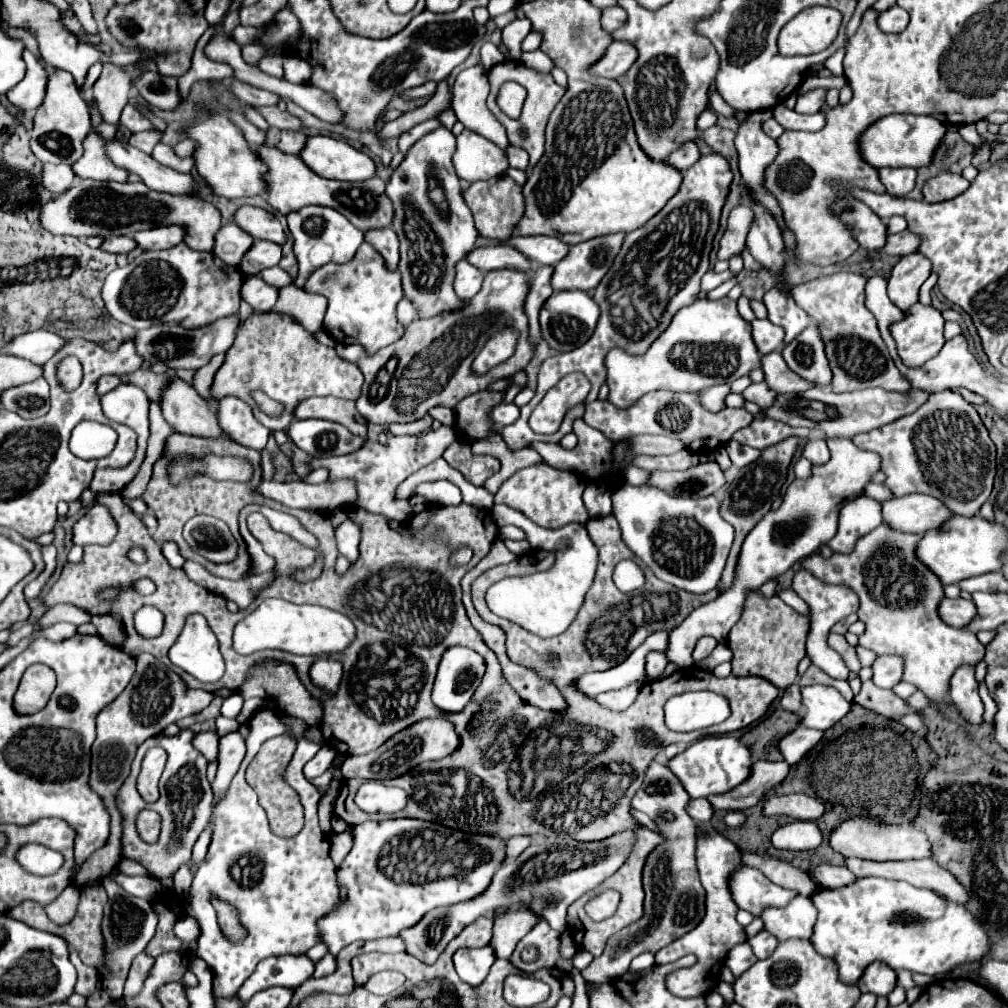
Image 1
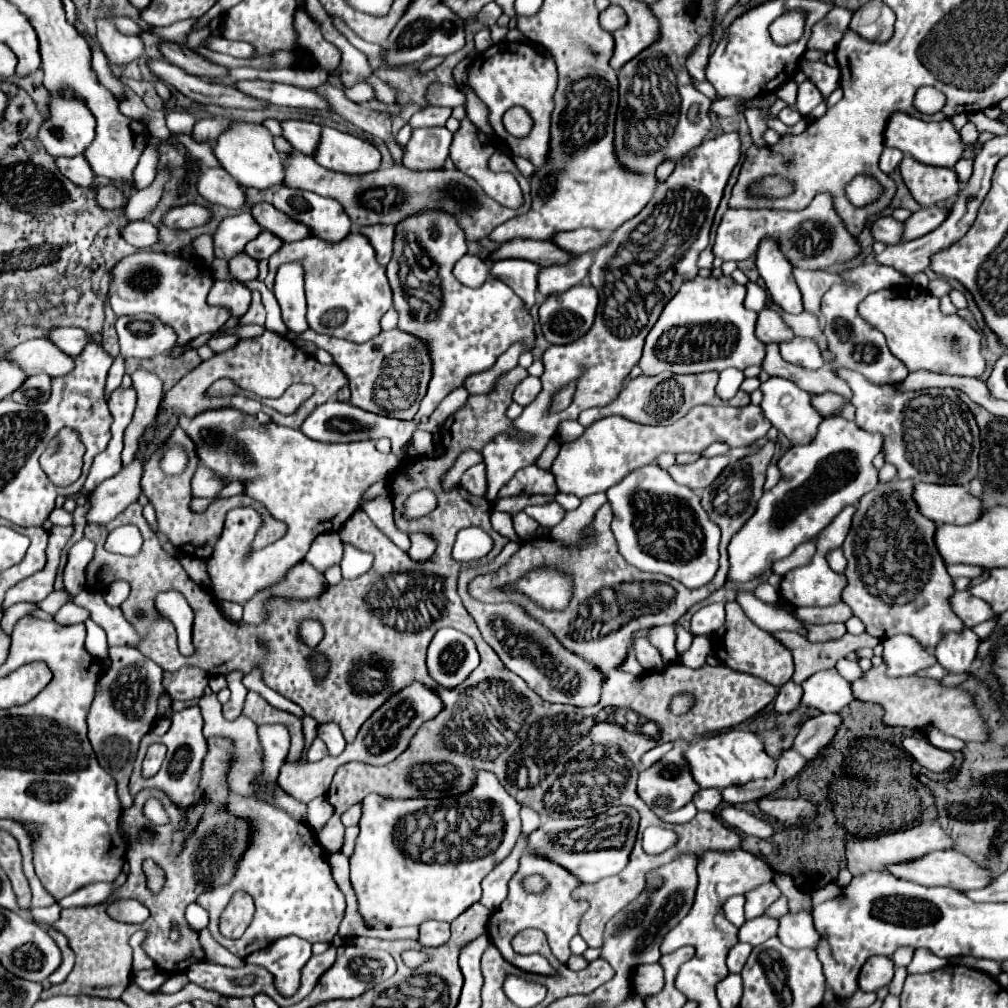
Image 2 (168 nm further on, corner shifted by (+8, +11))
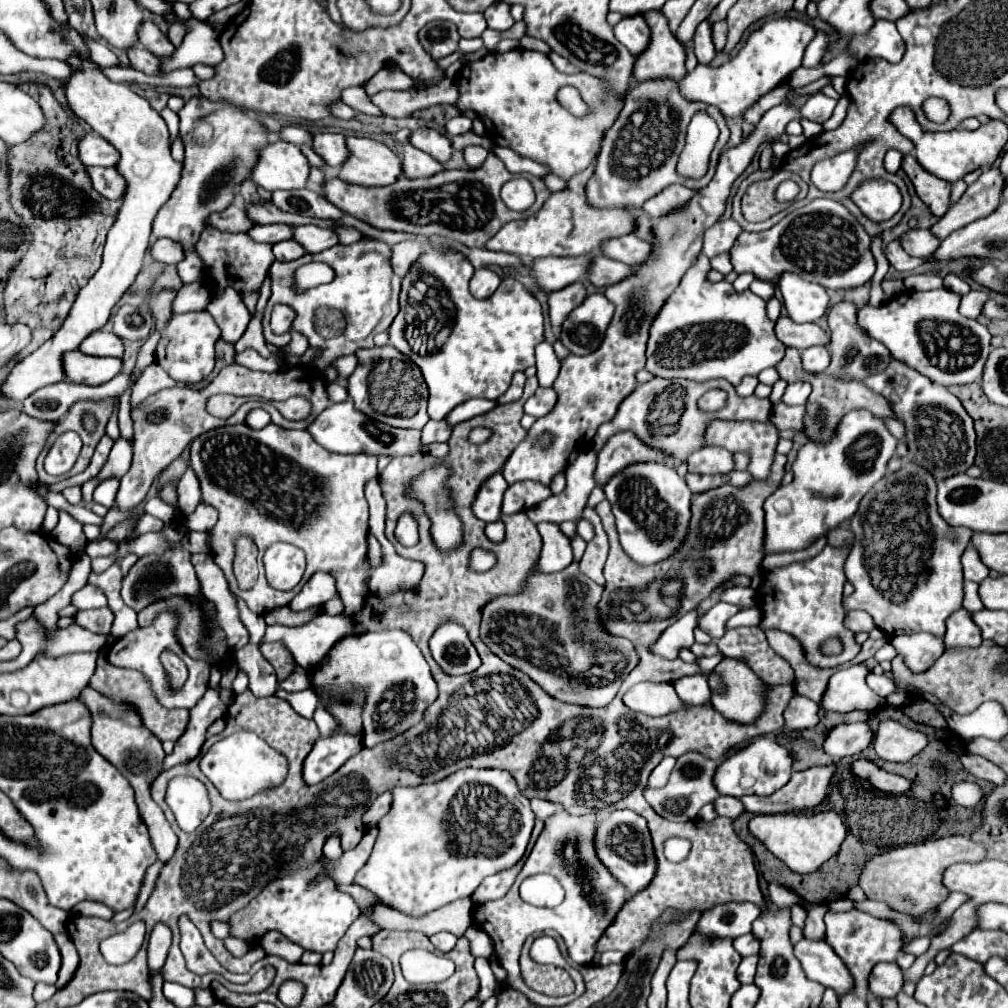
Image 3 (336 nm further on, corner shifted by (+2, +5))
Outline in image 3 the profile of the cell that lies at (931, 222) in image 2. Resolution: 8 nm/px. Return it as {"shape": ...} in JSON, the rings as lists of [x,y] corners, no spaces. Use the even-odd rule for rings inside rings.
{"shape":[[[991,167],[981,173],[981,177],[967,187],[963,197],[959,199],[957,205],[953,205],[937,225],[931,227],[931,231],[939,237],[945,239],[953,231],[991,215],[999,203],[1001,203],[1001,193],[1005,187],[1005,177],[1001,175],[999,169]]]}

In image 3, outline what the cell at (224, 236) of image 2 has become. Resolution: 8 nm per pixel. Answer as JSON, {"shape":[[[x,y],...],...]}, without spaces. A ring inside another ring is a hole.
{"shape":[[[257,225],[249,235],[261,243],[279,243],[293,239],[293,229],[289,225]]]}

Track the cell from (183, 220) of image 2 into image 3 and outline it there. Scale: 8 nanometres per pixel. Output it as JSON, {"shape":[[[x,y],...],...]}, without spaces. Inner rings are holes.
{"shape":[[[233,205],[227,207],[223,213],[213,215],[213,219],[209,219],[209,223],[213,223],[217,229],[221,231],[229,231],[229,233],[247,233],[249,229],[255,227],[255,221],[251,221],[245,213],[245,209]]]}

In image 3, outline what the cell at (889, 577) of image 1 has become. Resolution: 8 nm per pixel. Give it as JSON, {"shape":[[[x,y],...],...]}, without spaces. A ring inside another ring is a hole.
{"shape":[[[909,461],[899,471],[887,473],[871,491],[861,499],[859,509],[851,517],[849,529],[855,533],[855,545],[845,561],[847,581],[855,587],[855,593],[845,597],[847,609],[867,611],[875,625],[887,635],[919,633],[927,631],[937,637],[945,635],[945,619],[961,609],[963,601],[963,575],[961,553],[967,549],[973,531],[967,527],[953,527],[937,513],[937,479],[917,463]]]}

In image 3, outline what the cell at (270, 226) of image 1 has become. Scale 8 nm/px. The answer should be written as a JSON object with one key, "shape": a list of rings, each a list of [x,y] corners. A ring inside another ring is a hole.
{"shape":[[[313,225],[293,227],[295,239],[307,249],[307,253],[321,253],[339,243],[339,235],[333,229],[321,229]]]}

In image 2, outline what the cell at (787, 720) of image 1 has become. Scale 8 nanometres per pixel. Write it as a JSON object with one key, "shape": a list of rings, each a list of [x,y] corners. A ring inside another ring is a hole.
{"shape":[[[799,705],[795,711],[791,713],[775,713],[775,711],[767,711],[759,717],[755,717],[749,723],[749,729],[761,737],[763,745],[765,745],[765,753],[771,757],[779,757],[779,753],[783,753],[785,749],[789,749],[793,745],[793,737],[799,729],[799,725],[807,719],[817,715],[819,711]]]}

